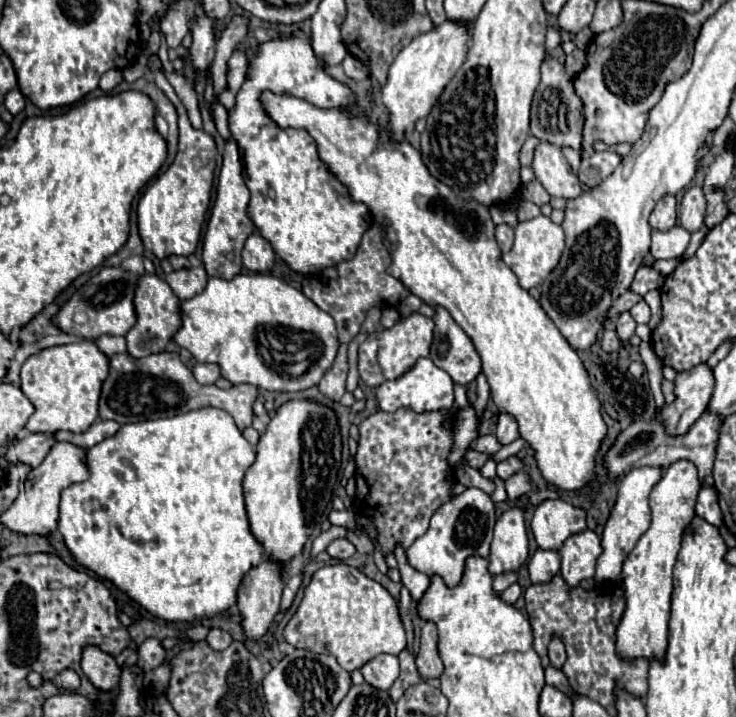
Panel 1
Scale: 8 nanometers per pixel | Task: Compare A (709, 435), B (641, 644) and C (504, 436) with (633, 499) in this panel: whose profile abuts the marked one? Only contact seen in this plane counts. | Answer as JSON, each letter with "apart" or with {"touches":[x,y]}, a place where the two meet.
{"A":{"touches":[640,466]},"B":{"touches":[648,526]},"C":"apart"}

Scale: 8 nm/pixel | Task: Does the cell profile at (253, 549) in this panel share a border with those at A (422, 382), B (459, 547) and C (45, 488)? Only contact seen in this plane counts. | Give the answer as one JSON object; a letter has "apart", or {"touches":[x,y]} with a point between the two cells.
{"A":"apart","B":"apart","C":{"touches":[69,485]}}

